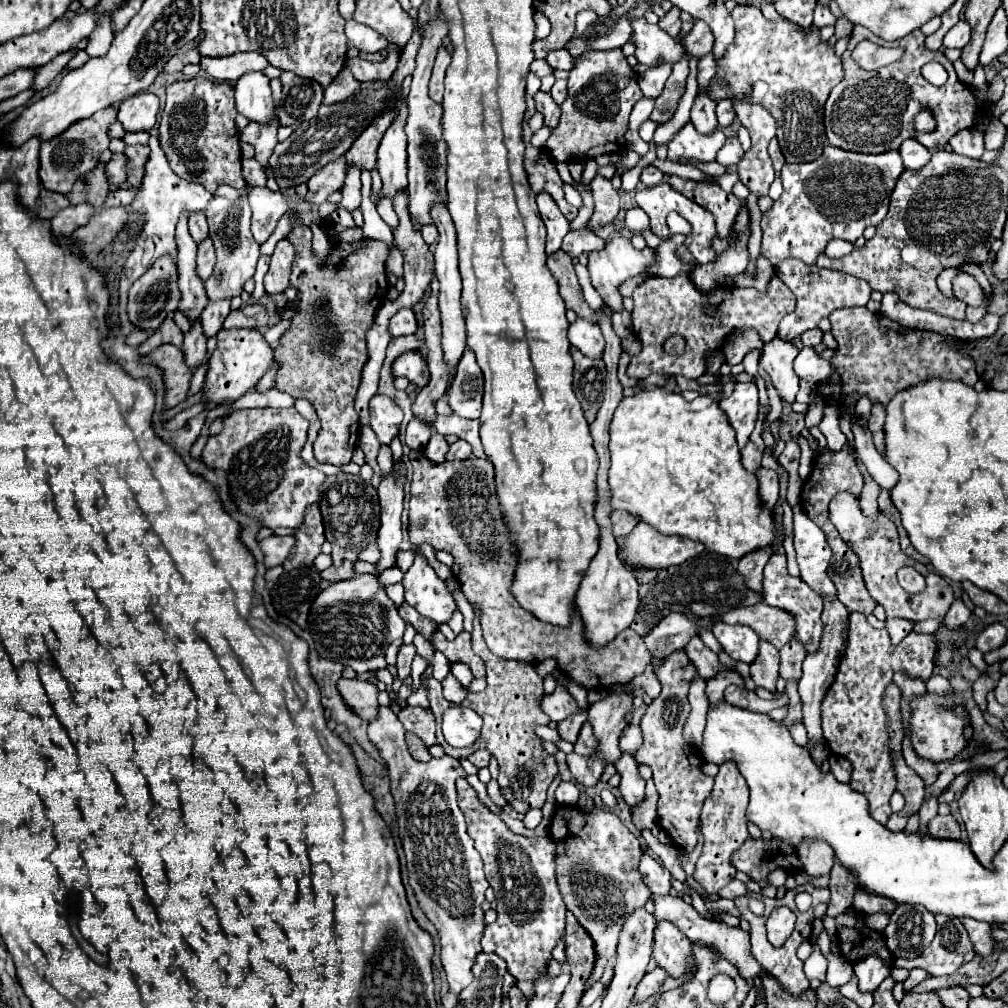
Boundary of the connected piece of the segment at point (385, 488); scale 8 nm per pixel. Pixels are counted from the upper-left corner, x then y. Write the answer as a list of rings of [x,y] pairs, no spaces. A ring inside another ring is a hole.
[[[402,464],[402,480],[396,482],[394,480],[394,470],[392,474],[380,484],[378,488],[378,496],[380,496],[380,528],[378,528],[378,536],[376,536],[376,546],[382,554],[382,558],[376,562],[376,574],[384,572],[386,568],[390,568],[396,560],[396,552],[398,552],[398,546],[402,542],[402,530],[400,530],[400,514],[402,514],[402,500],[404,500],[404,474],[406,474],[406,468]]]

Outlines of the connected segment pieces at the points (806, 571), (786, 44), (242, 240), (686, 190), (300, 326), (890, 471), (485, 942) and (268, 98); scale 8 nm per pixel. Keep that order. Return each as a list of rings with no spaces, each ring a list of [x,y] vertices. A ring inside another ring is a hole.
[[[794,506],[794,548],[800,566],[800,578],[824,598],[834,598],[836,588],[826,574],[830,562],[830,548],[824,532],[806,516],[802,506]]]
[[[736,6],[732,18],[736,36],[726,48],[724,60],[720,60],[720,68],[710,82],[714,88],[710,88],[708,96],[716,104],[736,96],[736,100],[768,108],[778,124],[776,138],[786,162],[812,162],[820,158],[828,142],[824,132],[824,104],[832,88],[844,78],[834,46],[820,38],[818,26],[802,32],[790,20],[766,20],[754,6]]]
[[[250,158],[242,162],[242,174],[246,180],[246,188],[236,190],[232,186],[220,186],[206,208],[206,218],[210,224],[210,238],[216,248],[216,266],[212,276],[204,282],[208,300],[222,300],[240,296],[246,280],[250,280],[256,272],[256,262],[260,258],[260,244],[250,234],[250,204],[248,204],[248,186],[266,186],[266,176],[262,166]]]
[[[670,176],[668,182],[676,192],[680,192],[686,198],[694,200],[696,204],[704,206],[706,210],[710,210],[716,216],[718,236],[728,238],[732,234],[732,224],[736,222],[736,216],[742,210],[742,202],[734,194],[724,192],[718,184],[684,180],[680,176]]]
[[[292,222],[292,230],[288,232],[286,240],[290,240],[296,248],[296,258],[292,262],[290,286],[298,290],[298,302],[294,306],[294,316],[290,320],[290,328],[282,334],[278,348],[274,352],[274,360],[278,362],[278,374],[274,380],[274,388],[280,392],[288,392],[292,398],[304,398],[314,404],[318,410],[318,418],[322,428],[318,432],[318,462],[328,464],[348,464],[352,452],[358,444],[358,414],[354,410],[356,392],[360,386],[362,368],[366,364],[366,332],[374,322],[374,314],[380,308],[384,294],[388,292],[388,278],[386,278],[386,258],[390,246],[382,240],[358,240],[352,244],[332,242],[328,256],[318,258],[312,252],[312,230],[308,226],[298,226]]]
[[[858,418],[852,426],[852,432],[856,436],[856,454],[860,456],[860,460],[864,462],[864,466],[868,468],[868,474],[876,480],[876,484],[882,488],[882,490],[888,490],[892,486],[896,486],[896,470],[884,460],[884,456],[878,454],[878,450],[874,448],[874,442],[872,442],[872,432],[868,430],[868,424],[866,424],[866,418]]]
[[[466,778],[456,780],[456,794],[458,806],[466,816],[468,834],[476,842],[476,850],[484,860],[486,878],[494,888],[498,902],[498,918],[484,928],[480,940],[482,952],[498,954],[516,982],[534,982],[546,972],[552,960],[552,950],[564,936],[566,908],[554,874],[554,842],[550,836],[526,838],[510,832],[496,814],[482,806],[476,790],[470,788]]]
[[[248,72],[236,82],[236,106],[242,116],[256,124],[270,124],[274,116],[274,100],[270,80],[262,72]]]

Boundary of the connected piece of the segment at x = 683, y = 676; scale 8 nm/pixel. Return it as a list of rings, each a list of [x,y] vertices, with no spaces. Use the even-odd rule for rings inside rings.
[[[678,650],[670,654],[664,664],[656,670],[658,680],[662,684],[660,696],[648,706],[648,712],[644,714],[640,728],[644,734],[644,742],[634,754],[640,764],[646,764],[654,772],[654,784],[658,790],[658,826],[668,834],[674,846],[686,850],[688,854],[696,848],[698,836],[696,828],[700,822],[700,810],[704,800],[712,792],[712,776],[706,776],[702,772],[702,756],[698,750],[694,750],[682,736],[682,728],[686,724],[686,718],[690,714],[688,704],[688,688],[690,680],[696,674],[696,668],[692,668],[692,662],[688,660],[684,650]]]

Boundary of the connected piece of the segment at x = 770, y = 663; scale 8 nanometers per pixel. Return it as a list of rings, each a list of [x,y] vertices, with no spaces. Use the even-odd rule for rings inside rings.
[[[760,640],[758,658],[750,664],[750,676],[752,676],[754,684],[758,688],[774,692],[776,682],[778,682],[778,666],[780,666],[778,650],[772,644]]]

